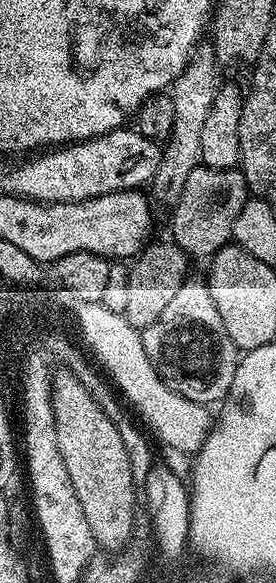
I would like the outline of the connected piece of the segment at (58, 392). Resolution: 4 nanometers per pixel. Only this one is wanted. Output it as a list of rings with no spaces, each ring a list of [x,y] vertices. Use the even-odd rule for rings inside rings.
[[[60,372],[54,380],[51,402],[53,403],[53,419],[57,427],[57,447],[61,451],[61,459],[65,459],[65,471],[69,471],[69,483],[73,483],[73,491],[77,491],[77,503],[81,503],[81,511],[85,511],[85,523],[89,523],[89,531],[95,536],[96,546],[111,547],[119,551],[131,541],[135,529],[135,488],[137,482],[131,470],[131,460],[125,451],[125,443],[121,443],[121,431],[105,415],[105,411],[97,405],[93,395],[74,377],[71,372]]]

